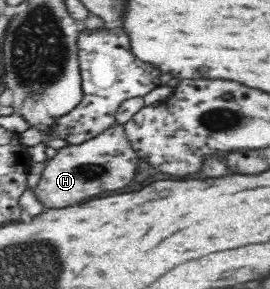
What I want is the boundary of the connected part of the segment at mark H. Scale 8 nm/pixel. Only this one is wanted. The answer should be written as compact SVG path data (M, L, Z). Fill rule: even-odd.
M114 124L102 131L99 136L83 144L68 145L58 150L56 156L47 160L46 167L34 189L46 210L74 206L100 192L128 186L134 180L139 160L131 143L128 142L122 125ZM98 176L108 176L108 178L98 178Z

